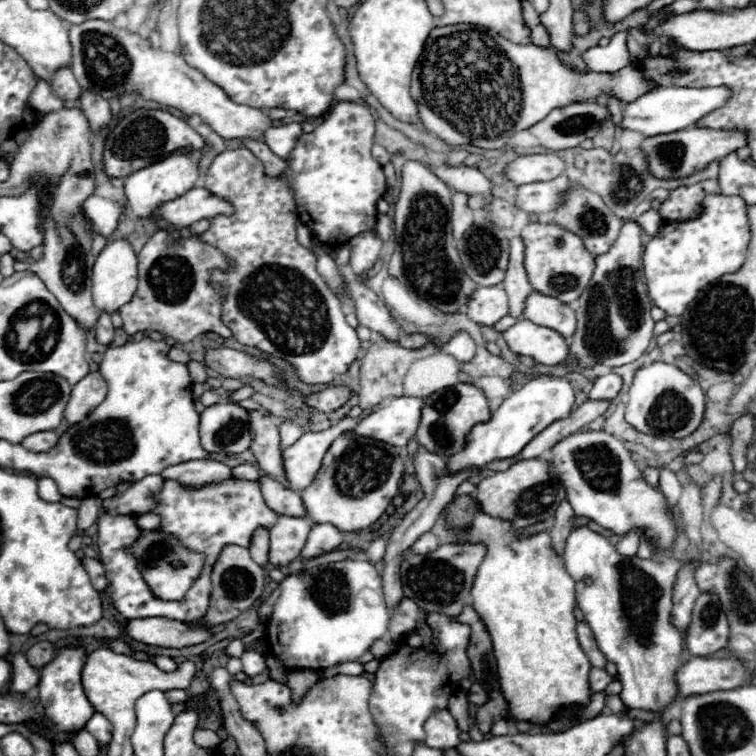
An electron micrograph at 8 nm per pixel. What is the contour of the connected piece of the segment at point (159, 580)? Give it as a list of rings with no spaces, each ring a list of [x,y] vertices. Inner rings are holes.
[[[143,513],[135,519],[139,527],[139,539],[131,545],[131,553],[135,555],[139,563],[139,571],[149,587],[149,591],[163,601],[179,601],[189,591],[191,583],[201,575],[203,569],[203,553],[187,551],[175,539],[175,535],[167,535],[165,531],[159,531],[159,515],[157,513]]]

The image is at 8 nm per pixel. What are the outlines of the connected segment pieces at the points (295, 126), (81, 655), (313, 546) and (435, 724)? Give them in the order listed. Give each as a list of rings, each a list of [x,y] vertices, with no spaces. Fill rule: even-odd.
[[[289,123],[289,125],[279,125],[279,127],[269,127],[265,131],[265,143],[269,145],[269,149],[281,157],[287,159],[287,155],[291,153],[291,149],[295,147],[297,139],[301,137],[301,125],[299,123]]]
[[[65,645],[57,651],[57,655],[51,659],[51,663],[43,665],[39,675],[39,703],[43,707],[43,711],[47,711],[47,719],[51,719],[51,723],[55,723],[55,727],[59,727],[59,731],[71,731],[77,733],[79,729],[85,727],[87,719],[91,719],[91,715],[95,713],[95,709],[91,707],[89,699],[83,693],[81,687],[81,669],[85,665],[85,657],[87,651],[83,647],[73,647],[73,645]]]
[[[313,523],[307,543],[301,549],[301,557],[311,559],[311,557],[319,557],[323,553],[329,553],[333,549],[337,549],[343,541],[343,533],[333,527],[331,523]]]
[[[447,709],[433,711],[425,723],[425,745],[433,749],[453,749],[459,743],[459,727]]]

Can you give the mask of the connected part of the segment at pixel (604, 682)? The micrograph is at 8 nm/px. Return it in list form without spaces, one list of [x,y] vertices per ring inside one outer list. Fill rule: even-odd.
[[[593,667],[593,669],[589,671],[589,689],[591,689],[593,693],[605,691],[605,687],[607,687],[609,683],[611,683],[611,677],[607,675],[605,669],[597,669],[597,667]]]

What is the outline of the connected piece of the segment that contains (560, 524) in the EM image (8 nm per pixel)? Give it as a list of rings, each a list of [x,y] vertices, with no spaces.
[[[561,501],[561,505],[559,505],[557,511],[555,511],[553,525],[551,525],[551,529],[549,529],[549,535],[551,535],[551,539],[553,539],[553,549],[555,549],[559,555],[563,553],[567,535],[577,527],[577,525],[573,523],[573,519],[575,519],[575,513],[573,513],[569,501]]]

